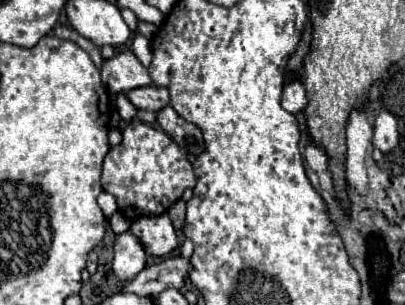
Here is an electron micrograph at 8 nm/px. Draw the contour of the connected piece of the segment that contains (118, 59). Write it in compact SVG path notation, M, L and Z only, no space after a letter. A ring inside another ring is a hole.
M131 50L105 60L101 80L113 94L153 84L147 68L137 60L137 56Z

